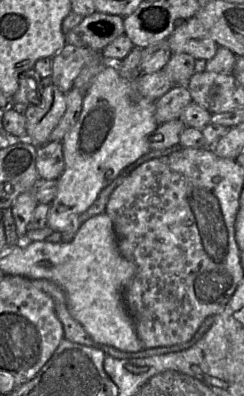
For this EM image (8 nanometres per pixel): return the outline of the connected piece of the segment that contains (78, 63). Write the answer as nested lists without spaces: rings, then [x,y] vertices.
[[[66,44],[53,59],[52,83],[63,93],[73,88],[74,81],[83,67],[89,63],[101,63],[102,51]]]

